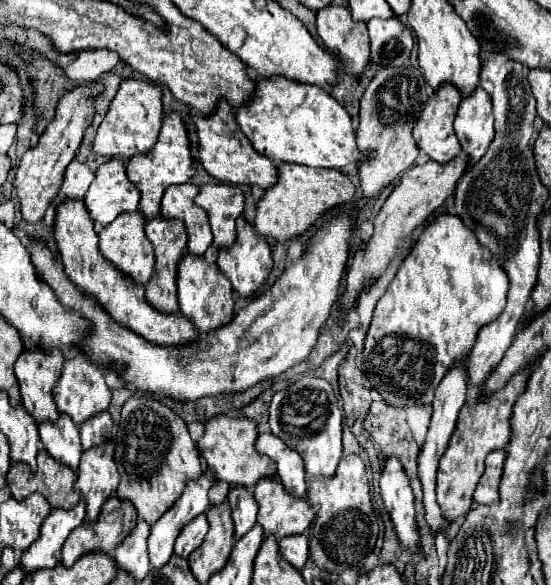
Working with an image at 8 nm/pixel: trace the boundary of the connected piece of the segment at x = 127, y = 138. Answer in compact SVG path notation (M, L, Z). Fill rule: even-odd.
M124 79L114 101L108 107L106 117L102 119L98 133L94 137L94 151L106 157L126 157L130 159L136 153L146 153L154 143L162 127L162 91L160 85L146 81Z

